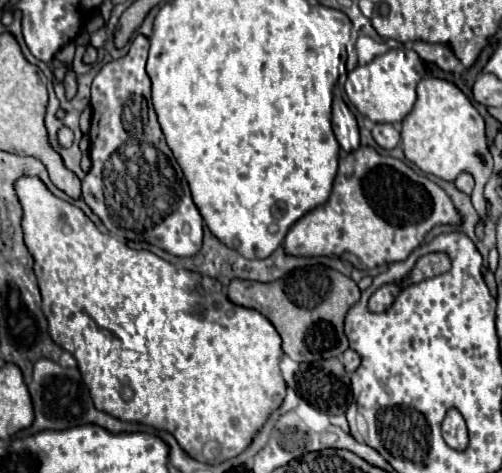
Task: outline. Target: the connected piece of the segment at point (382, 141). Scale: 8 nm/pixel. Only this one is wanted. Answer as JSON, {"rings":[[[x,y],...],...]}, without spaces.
{"rings":[[[375,124],[373,130],[371,130],[371,134],[373,134],[375,142],[377,142],[381,148],[385,148],[385,150],[395,148],[395,146],[399,144],[399,140],[401,140],[401,136],[399,136],[399,132],[393,128],[393,124]]]}

